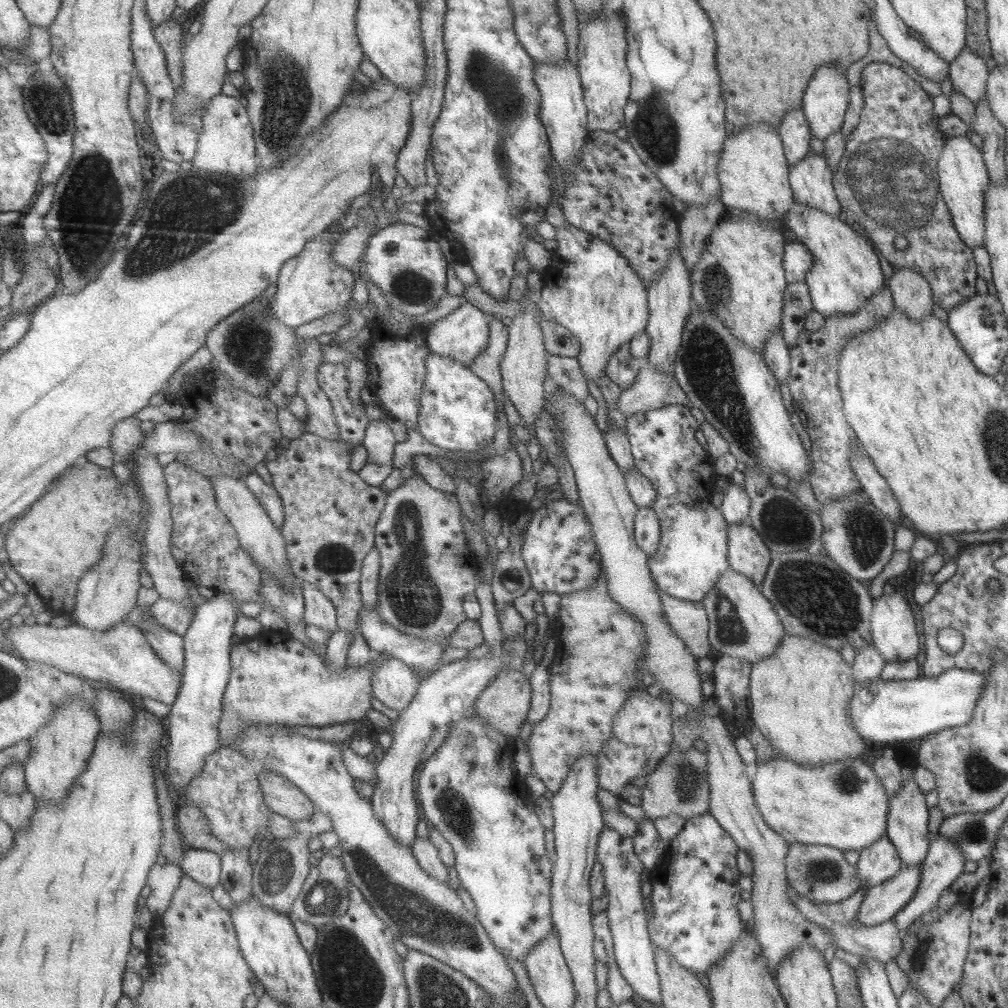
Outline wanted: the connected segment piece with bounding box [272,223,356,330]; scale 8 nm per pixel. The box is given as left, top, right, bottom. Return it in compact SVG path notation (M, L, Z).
M333 224L329 231L315 236L307 244L305 251L290 259L281 272L278 290L272 302L272 312L280 322L292 328L314 322L330 314L330 312L344 312L347 314L348 306L352 305L356 276L354 271L343 264L337 263L335 252L341 243L346 230L342 225Z

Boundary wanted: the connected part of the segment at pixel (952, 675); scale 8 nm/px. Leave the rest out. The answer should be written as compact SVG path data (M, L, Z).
M951 668L935 677L856 682L851 700L851 721L862 738L893 746L904 740L924 739L943 728L968 724L984 692L988 673Z

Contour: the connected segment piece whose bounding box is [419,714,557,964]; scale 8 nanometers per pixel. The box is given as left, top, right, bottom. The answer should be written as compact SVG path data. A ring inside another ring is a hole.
M468 716L457 724L439 751L425 762L420 773L420 800L425 819L442 831L452 842L457 855L457 872L479 912L479 920L488 930L500 952L527 962L533 950L554 932L553 883L555 863L547 848L547 829L540 816L538 804L515 768L517 743L514 736L504 734L483 716Z

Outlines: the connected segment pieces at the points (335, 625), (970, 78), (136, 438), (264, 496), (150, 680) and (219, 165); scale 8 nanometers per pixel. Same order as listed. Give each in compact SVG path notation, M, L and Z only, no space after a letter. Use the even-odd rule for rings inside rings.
M304 581L304 594L307 600L307 621L309 624L333 631L334 636L339 628L339 610L335 602L320 586Z
M965 48L956 60L949 63L949 71L953 90L962 93L975 106L985 98L989 71L981 56Z
M138 415L123 420L114 430L114 439L112 439L111 450L116 455L115 460L131 468L147 438L146 432L140 429L140 421L144 424L144 420Z
M254 472L246 476L247 485L257 494L263 501L264 508L271 512L272 520L276 522L276 526L281 529L286 524L286 507L284 498L280 491L273 484L270 485L260 474Z
M127 620L117 624L108 632L92 630L80 625L78 622L60 628L48 624L36 623L35 625L28 625L23 623L22 626L11 626L11 629L5 635L7 640L15 646L14 652L23 659L36 661L40 664L57 666L64 672L95 681L112 682L134 699L143 696L151 696L153 699L173 705L179 699L180 691L183 687L184 675L175 672L175 668L172 668L171 665L156 652L156 649L151 645L151 641L148 640L145 631L140 625L130 625Z
M214 96L207 104L204 115L205 125L199 140L199 154L193 160L194 166L216 174L234 174L237 180L248 180L260 174L260 158L255 137L255 124L251 119L249 108L240 98L234 96Z

